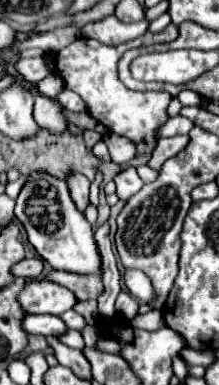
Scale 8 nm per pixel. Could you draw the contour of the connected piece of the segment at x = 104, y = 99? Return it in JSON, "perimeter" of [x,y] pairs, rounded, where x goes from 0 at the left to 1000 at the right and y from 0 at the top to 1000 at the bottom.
{"perimeter":[[[785,60],[712,91],[658,86],[648,96],[584,106],[584,112],[557,112],[557,117],[530,117],[530,122],[475,117],[475,112],[429,106],[429,101],[365,96],[256,143],[256,184],[292,205],[301,231],[356,242],[393,262],[402,294],[438,314],[457,314],[493,340],[539,345],[557,356],[584,356],[630,382],[630,403],[694,397],[694,387],[712,382],[712,361],[703,361],[712,335],[767,309],[758,278],[767,278],[785,247],[758,236],[639,242],[639,236],[584,231],[539,205],[539,153],[548,153],[548,132],[584,132],[603,122],[648,122],[648,117],[694,117],[694,112],[749,112],[749,106],[785,106],[804,96],[813,96],[813,70]]]}

